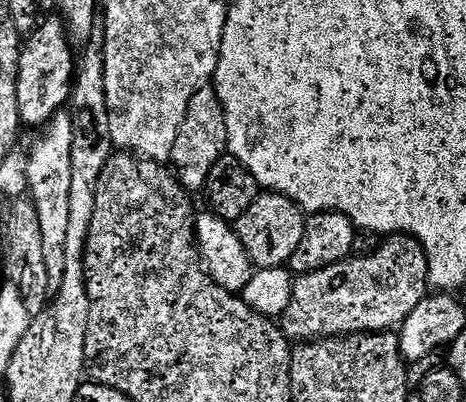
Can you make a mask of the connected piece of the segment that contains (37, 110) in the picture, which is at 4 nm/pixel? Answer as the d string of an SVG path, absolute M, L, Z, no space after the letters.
M61 18L41 24L25 40L18 62L18 118L23 124L47 124L55 112L63 110L71 102L72 88L76 82L76 63L70 52L71 40Z

